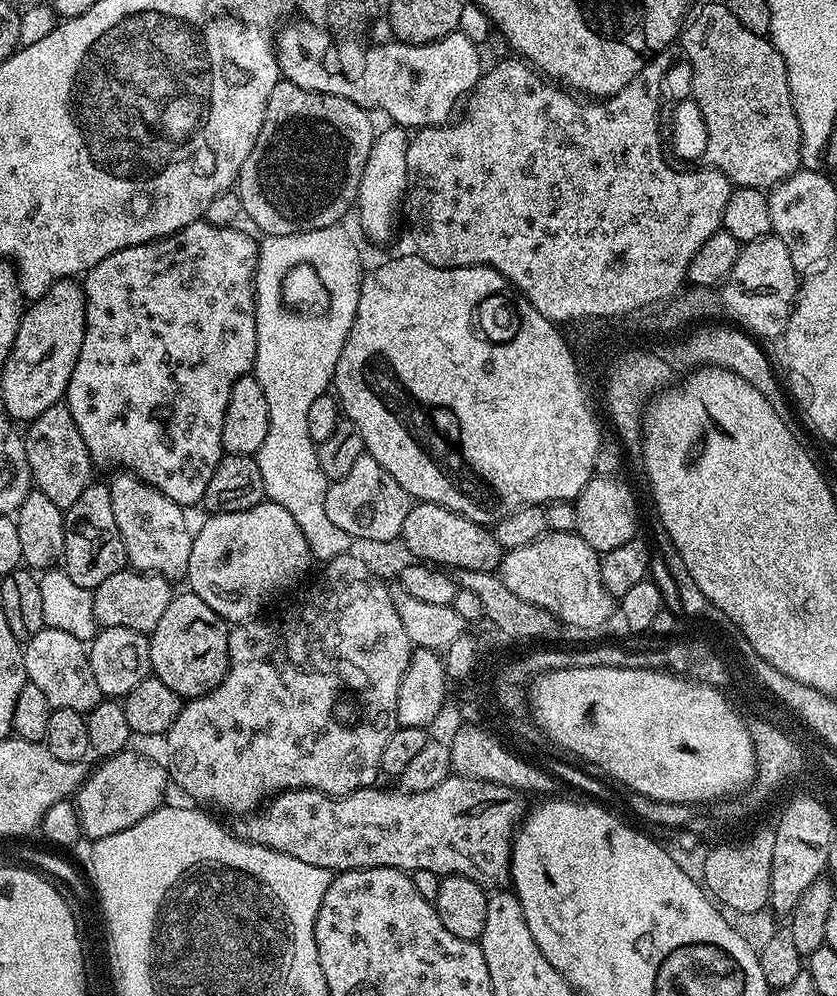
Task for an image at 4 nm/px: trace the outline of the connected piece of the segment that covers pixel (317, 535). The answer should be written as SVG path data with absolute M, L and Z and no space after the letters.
M272 400L272 408L269 408L270 427L255 457L262 473L265 497L293 515L294 522L298 523L306 537L313 559L327 562L347 555L353 549L351 546L354 546L354 541L352 536L346 534L346 530L339 529L327 517L325 500L330 481L322 473L318 463L318 446L310 438L307 429L309 410L310 408L276 408L276 400Z

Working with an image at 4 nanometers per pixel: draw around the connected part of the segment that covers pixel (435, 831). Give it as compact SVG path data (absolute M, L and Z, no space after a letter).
M457 774L450 775L442 782L438 782L438 786L433 786L431 790L422 790L421 792L406 792L403 790L387 792L386 789L380 787L360 788L356 792L351 792L345 796L328 796L324 792L315 792L313 788L291 788L288 792L277 792L267 801L264 807L251 814L241 815L237 819L240 821L237 822L236 828L234 827L234 832L240 839L246 840L250 844L272 848L276 852L298 858L298 862L310 862L310 866L327 868L333 874L349 872L355 868L397 868L411 874L421 868L422 870L434 870L441 878L465 876L474 882L478 882L486 890L500 890L509 883L512 870L512 837L515 836L520 821L526 815L525 797L519 791L507 788L505 785L492 784L490 781L475 780L474 777Z

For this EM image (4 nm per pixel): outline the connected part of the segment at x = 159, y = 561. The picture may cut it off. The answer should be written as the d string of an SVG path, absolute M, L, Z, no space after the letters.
M127 470L117 471L113 476L116 477L108 484L110 502L114 506L114 519L118 522L118 530L126 542L129 565L137 572L153 572L164 576L169 582L183 581L188 575L194 535L193 529L191 527L188 529L188 520L184 517L185 509L170 498L166 498L166 494L162 494L157 488L147 484L145 480L139 480Z

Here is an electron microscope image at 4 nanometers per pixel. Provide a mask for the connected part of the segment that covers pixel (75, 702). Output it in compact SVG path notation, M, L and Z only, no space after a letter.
M45 627L23 645L23 650L28 683L42 690L52 709L78 710L87 714L100 704L102 697L98 681L94 679L94 670L90 667L85 641L63 630Z

